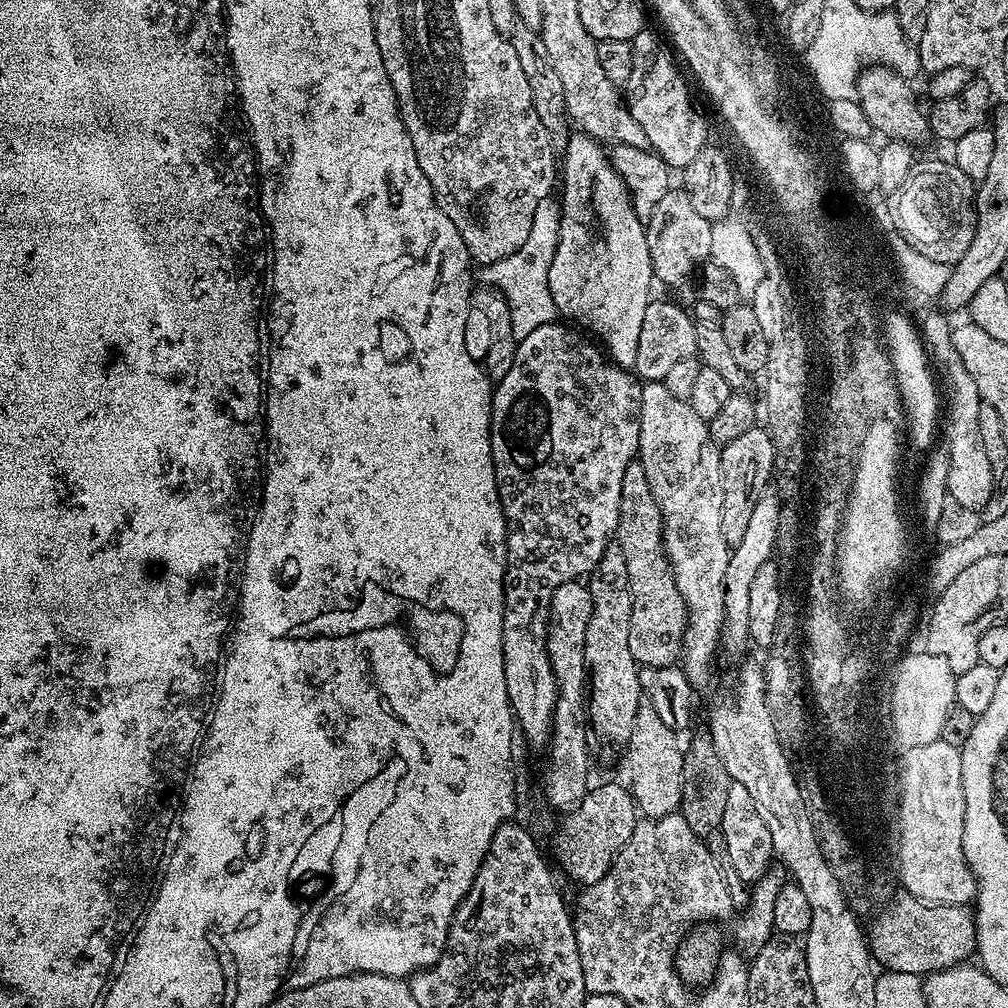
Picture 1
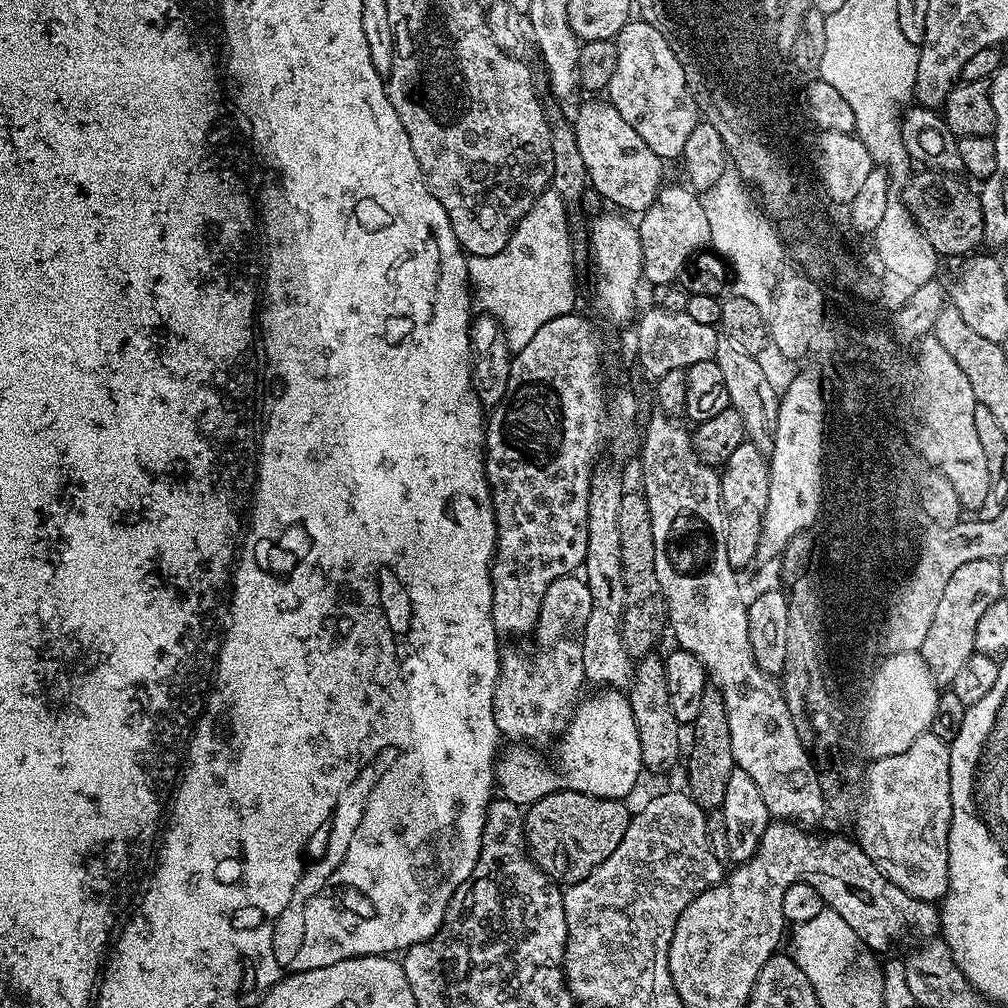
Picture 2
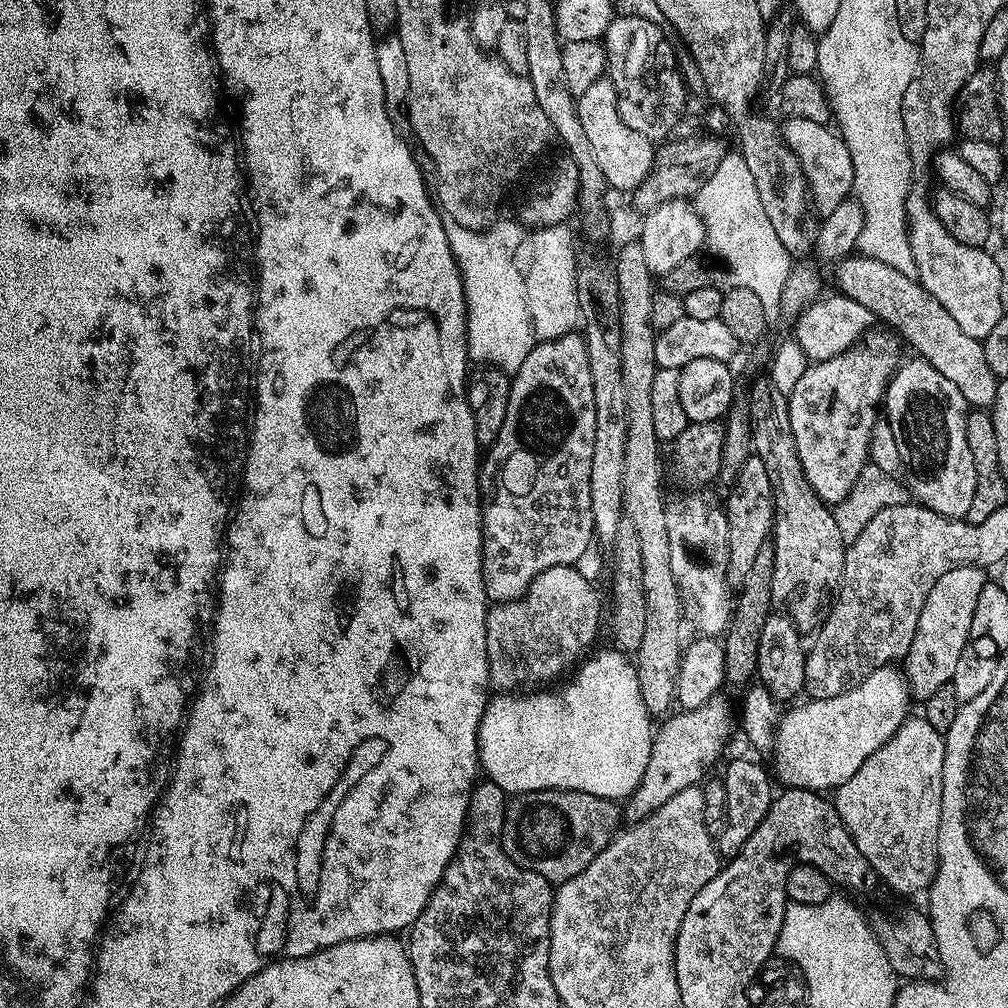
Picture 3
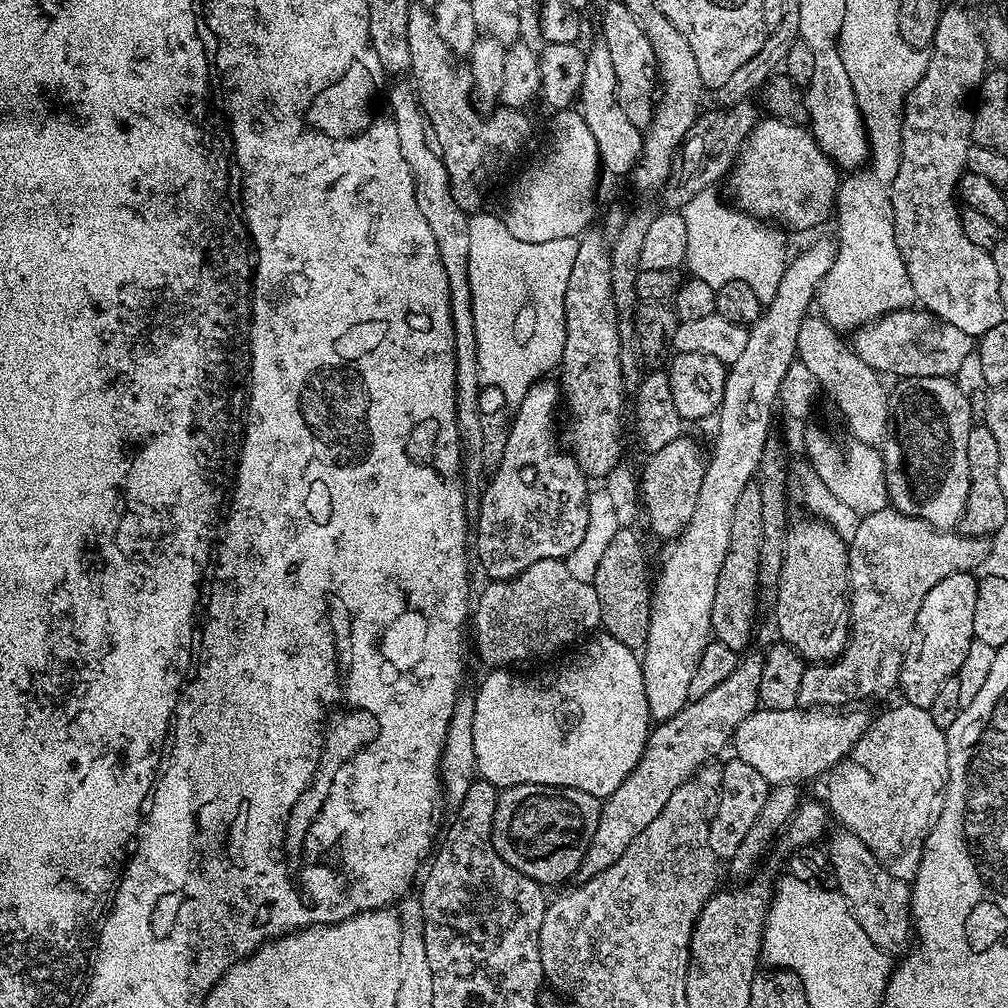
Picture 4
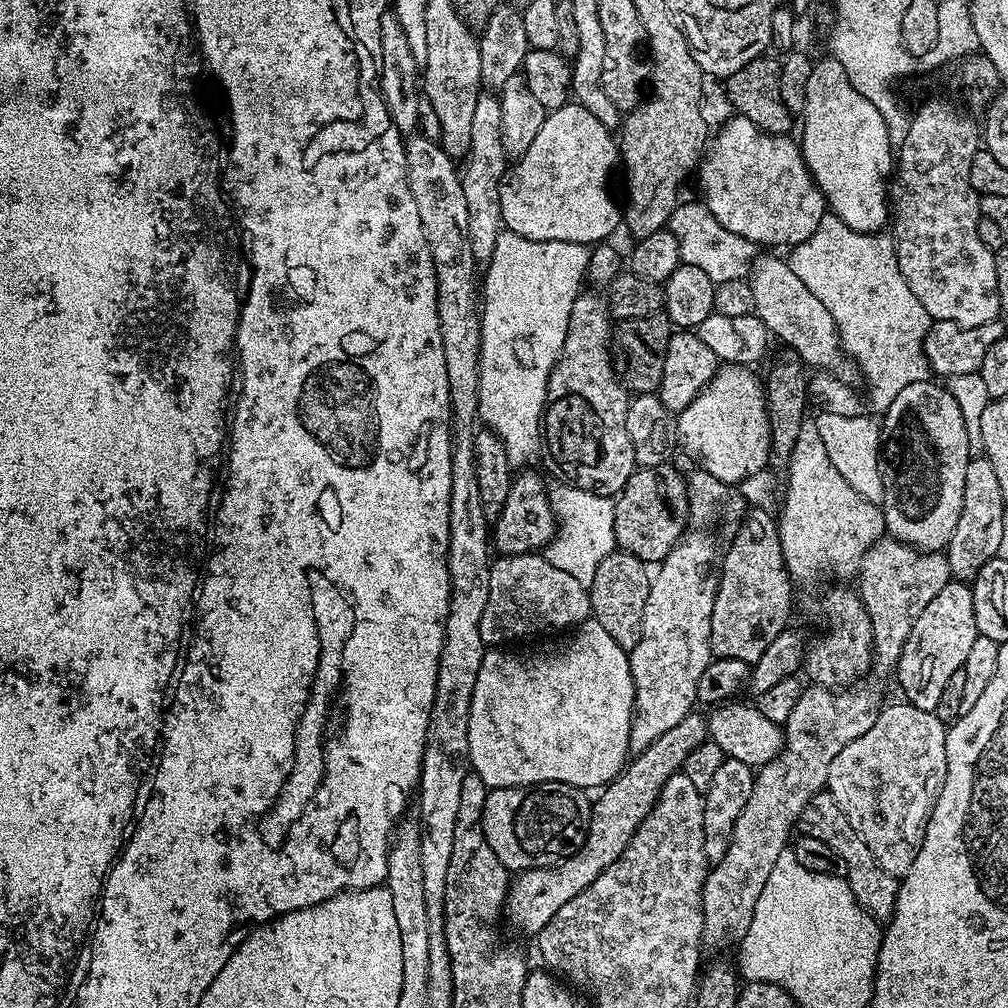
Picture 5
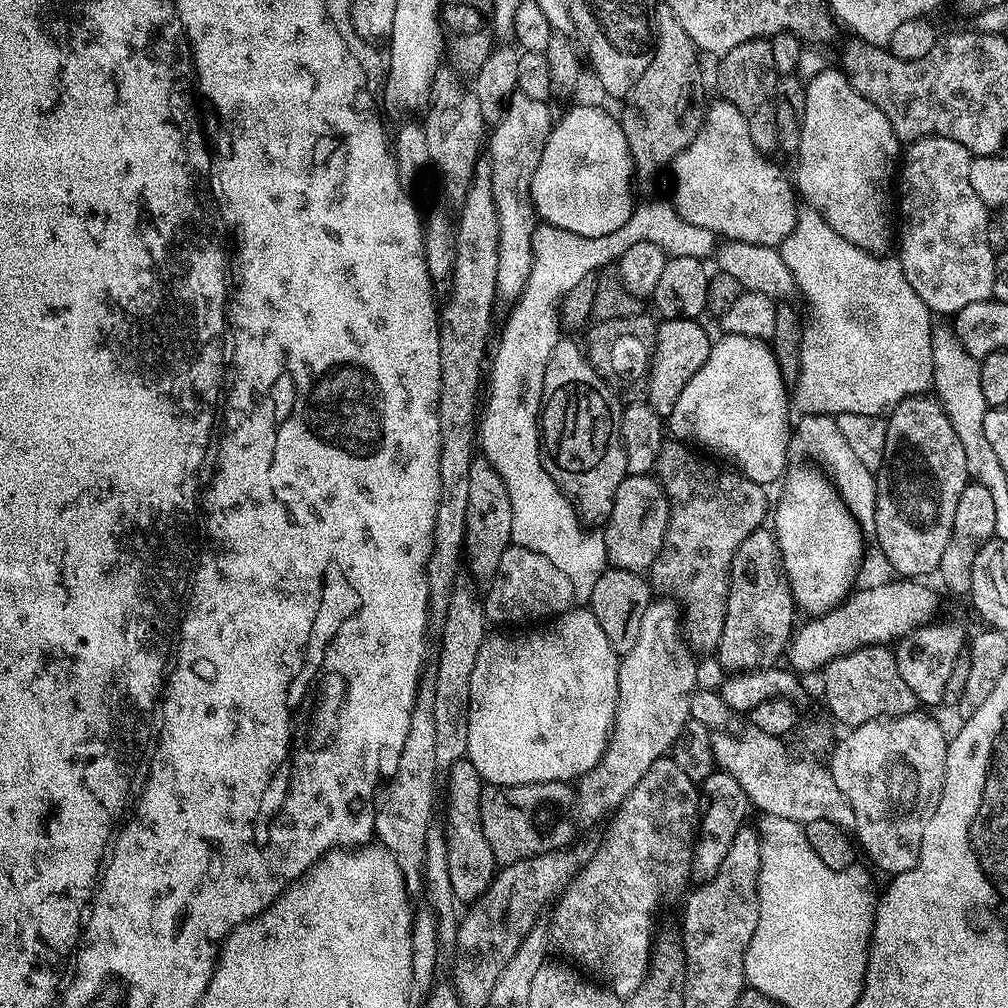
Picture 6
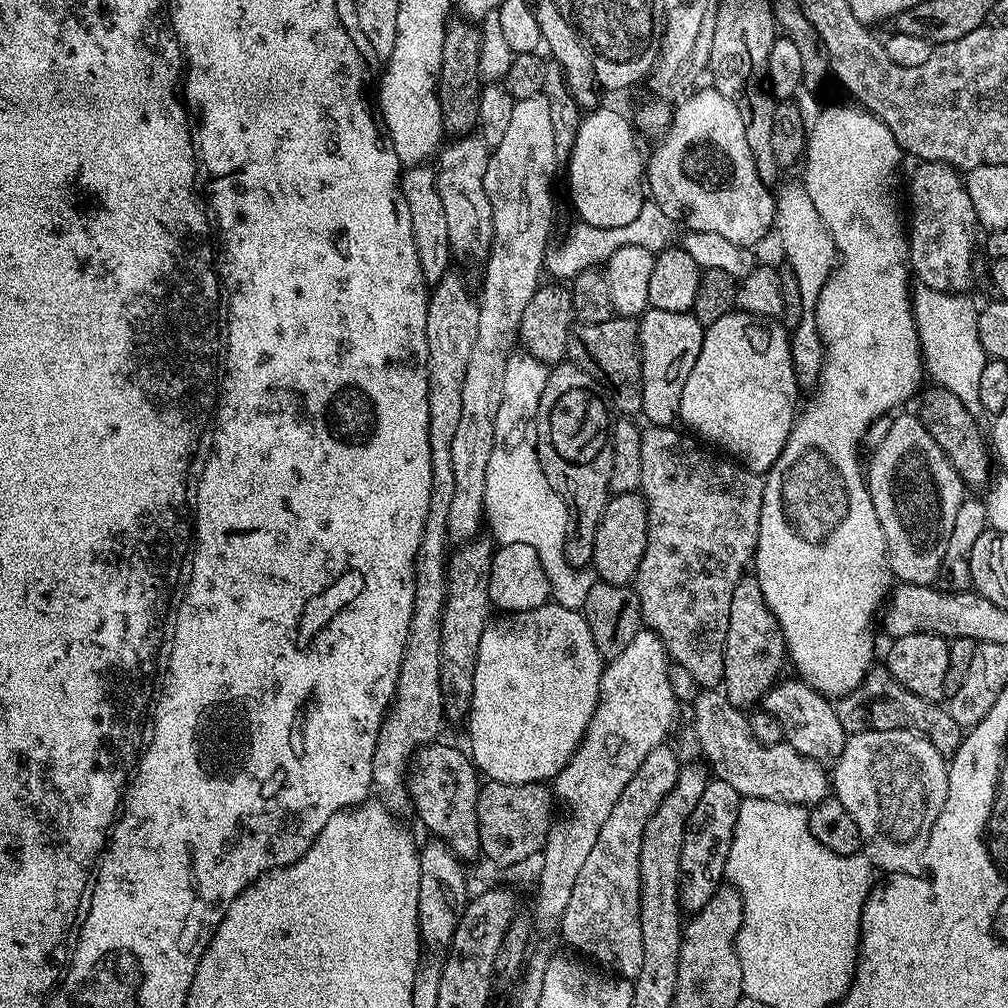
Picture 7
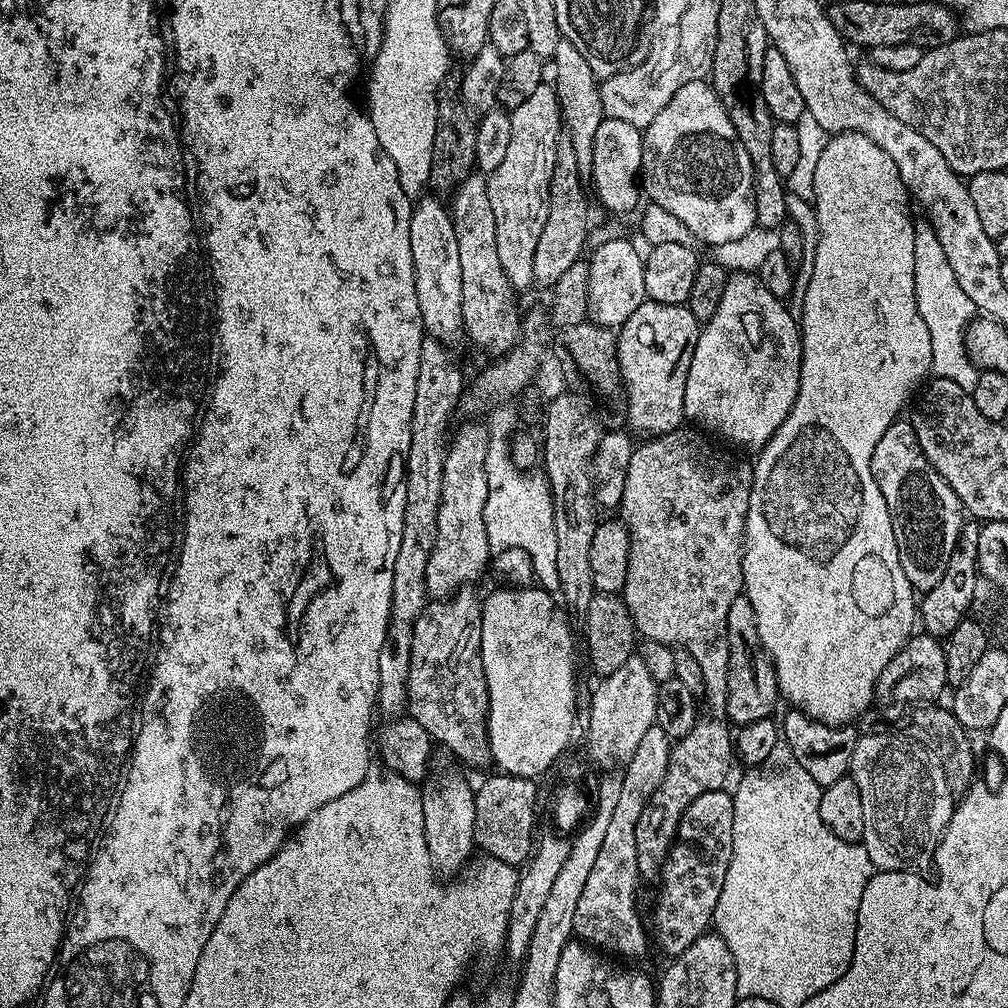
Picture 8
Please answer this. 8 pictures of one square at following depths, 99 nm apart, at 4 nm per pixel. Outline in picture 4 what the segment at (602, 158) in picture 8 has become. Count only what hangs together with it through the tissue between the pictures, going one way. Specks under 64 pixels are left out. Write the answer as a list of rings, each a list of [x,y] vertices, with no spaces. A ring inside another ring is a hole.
[[[556,110],[551,115],[544,153],[513,182],[502,211],[506,230],[522,242],[554,242],[554,238],[579,237],[589,231],[591,224],[588,223],[596,212],[596,175],[602,172],[598,142],[594,142],[594,134],[590,134],[590,126],[586,126],[579,110]]]

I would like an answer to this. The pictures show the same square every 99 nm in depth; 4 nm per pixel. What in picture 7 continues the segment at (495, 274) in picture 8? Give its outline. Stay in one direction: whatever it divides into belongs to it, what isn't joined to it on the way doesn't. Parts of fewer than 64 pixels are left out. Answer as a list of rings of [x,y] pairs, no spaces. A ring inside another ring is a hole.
[[[468,134],[463,138],[456,138],[453,144],[445,143],[438,153],[438,161],[435,165],[436,185],[438,186],[438,198],[442,198],[442,210],[446,214],[447,229],[453,257],[465,256],[468,260],[487,261],[492,253],[492,239],[494,238],[494,218],[490,198],[486,198],[484,179],[486,178],[486,166],[490,149],[479,134]]]

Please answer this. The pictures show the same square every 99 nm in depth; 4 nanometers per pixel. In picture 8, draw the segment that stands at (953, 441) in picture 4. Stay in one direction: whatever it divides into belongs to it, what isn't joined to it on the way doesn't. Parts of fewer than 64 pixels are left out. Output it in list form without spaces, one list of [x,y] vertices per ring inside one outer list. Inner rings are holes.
[[[897,418],[878,438],[872,455],[872,473],[886,498],[886,510],[890,510],[890,522],[894,526],[894,542],[898,542],[898,558],[902,562],[902,574],[912,583],[917,593],[928,592],[946,574],[946,562],[960,537],[962,509],[960,499],[946,486],[946,482],[930,466],[911,423]]]

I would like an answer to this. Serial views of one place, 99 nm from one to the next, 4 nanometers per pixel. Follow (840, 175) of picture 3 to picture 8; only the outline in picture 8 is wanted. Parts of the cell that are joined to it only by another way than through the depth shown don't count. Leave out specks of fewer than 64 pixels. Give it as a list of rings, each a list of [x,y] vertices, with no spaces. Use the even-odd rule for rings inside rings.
[[[695,80],[683,84],[678,94],[670,98],[666,110],[662,110],[662,114],[643,129],[642,135],[640,178],[647,199],[670,210],[670,214],[692,231],[701,245],[719,246],[732,242],[756,228],[750,154],[746,154],[742,142],[738,142],[734,122],[730,122],[730,114],[726,114],[726,106],[722,106],[720,96],[711,83]]]

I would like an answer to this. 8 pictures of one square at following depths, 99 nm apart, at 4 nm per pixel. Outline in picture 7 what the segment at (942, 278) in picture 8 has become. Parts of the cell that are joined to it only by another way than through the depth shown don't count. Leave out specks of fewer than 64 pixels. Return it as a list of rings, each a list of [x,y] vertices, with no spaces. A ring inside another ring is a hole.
[[[917,287],[914,292],[916,329],[920,335],[920,355],[926,365],[926,376],[937,388],[950,390],[950,394],[974,414],[980,412],[978,402],[978,378],[982,378],[982,366],[989,357],[978,338],[977,305],[967,300],[967,295],[939,292],[937,288]]]

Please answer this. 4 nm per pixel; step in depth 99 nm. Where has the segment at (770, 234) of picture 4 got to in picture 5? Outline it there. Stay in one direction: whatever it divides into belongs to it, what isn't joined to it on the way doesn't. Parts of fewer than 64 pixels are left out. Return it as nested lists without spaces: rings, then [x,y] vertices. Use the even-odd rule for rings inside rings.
[[[703,202],[696,204],[677,203],[669,218],[666,228],[678,238],[678,250],[681,261],[690,266],[698,266],[698,270],[706,270],[713,282],[721,284],[731,280],[742,280],[749,275],[753,261],[758,256],[757,245],[750,243],[738,234],[730,234]]]

